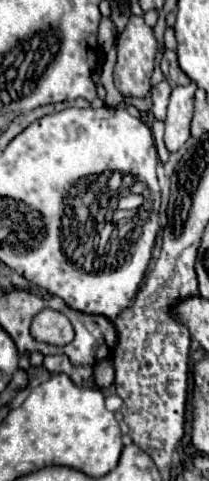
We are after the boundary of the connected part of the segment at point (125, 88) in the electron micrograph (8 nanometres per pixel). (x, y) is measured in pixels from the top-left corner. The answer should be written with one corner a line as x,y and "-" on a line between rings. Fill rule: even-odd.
131,17
127,27
123,29
117,45
117,65
113,71
115,87
125,97
147,97
151,89
151,75
155,69
155,55
157,55
157,39
153,35
153,29
145,25
143,17

